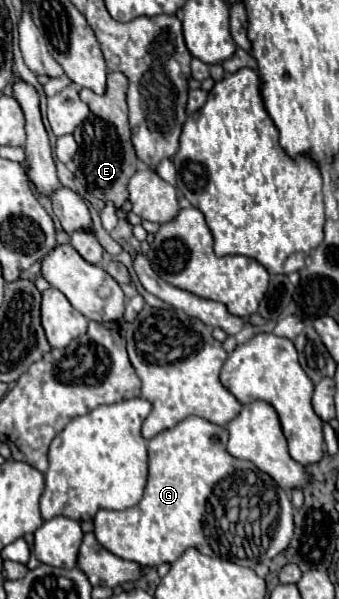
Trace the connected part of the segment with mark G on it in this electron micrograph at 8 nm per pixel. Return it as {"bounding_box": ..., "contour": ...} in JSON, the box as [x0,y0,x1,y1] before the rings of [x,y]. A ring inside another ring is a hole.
{"bounding_box":[93,416,293,568],"contour":[[[189,416],[185,418],[183,422],[179,422],[177,426],[169,428],[169,430],[163,430],[161,434],[157,434],[155,438],[149,440],[149,480],[147,480],[147,488],[145,488],[145,494],[141,498],[141,502],[133,508],[127,508],[127,510],[99,510],[93,518],[93,524],[95,524],[95,536],[99,540],[99,544],[103,548],[107,548],[111,554],[123,558],[123,560],[131,560],[143,568],[157,568],[159,564],[173,564],[187,548],[197,548],[201,554],[207,554],[207,556],[215,556],[215,558],[221,558],[221,560],[229,560],[229,562],[235,562],[239,566],[247,566],[247,568],[255,568],[259,562],[269,562],[271,558],[275,558],[277,554],[281,554],[289,540],[293,538],[293,504],[291,504],[291,498],[289,494],[269,476],[265,474],[263,470],[259,470],[253,462],[247,462],[247,460],[239,460],[239,458],[233,458],[227,450],[225,450],[225,444],[227,444],[227,432],[223,426],[217,426],[217,424],[211,424],[203,418],[197,418],[197,416]]]}

